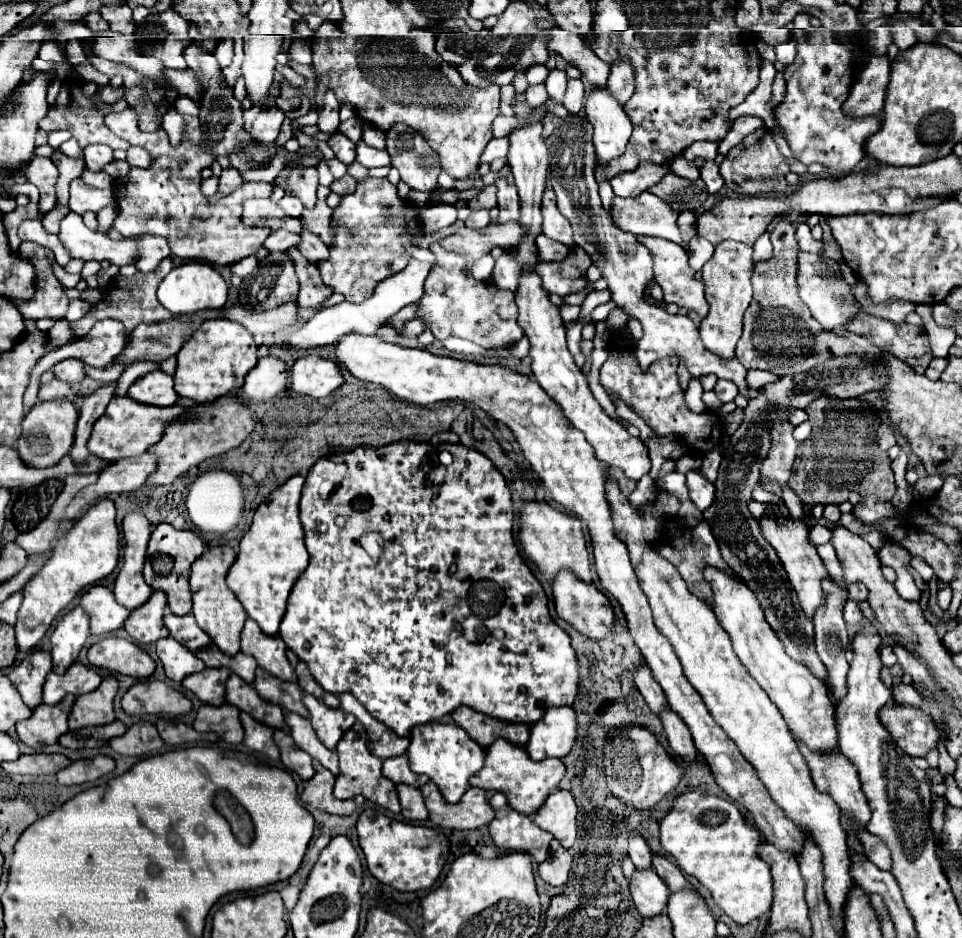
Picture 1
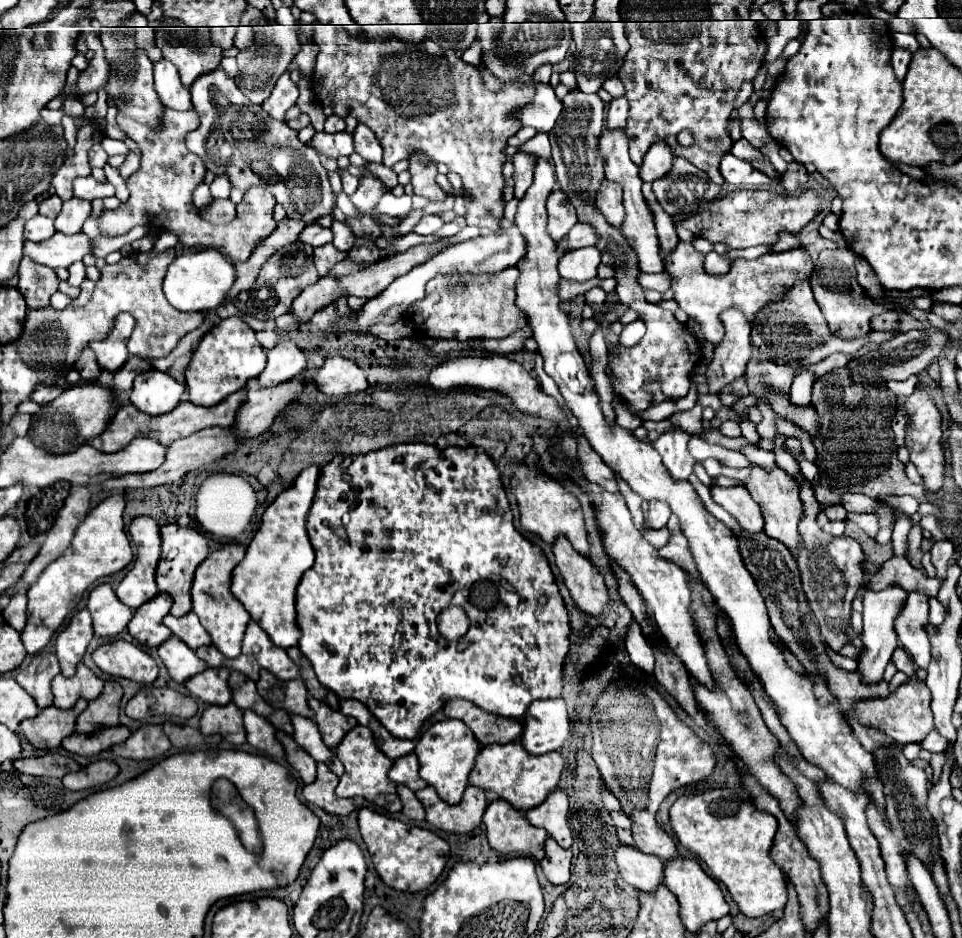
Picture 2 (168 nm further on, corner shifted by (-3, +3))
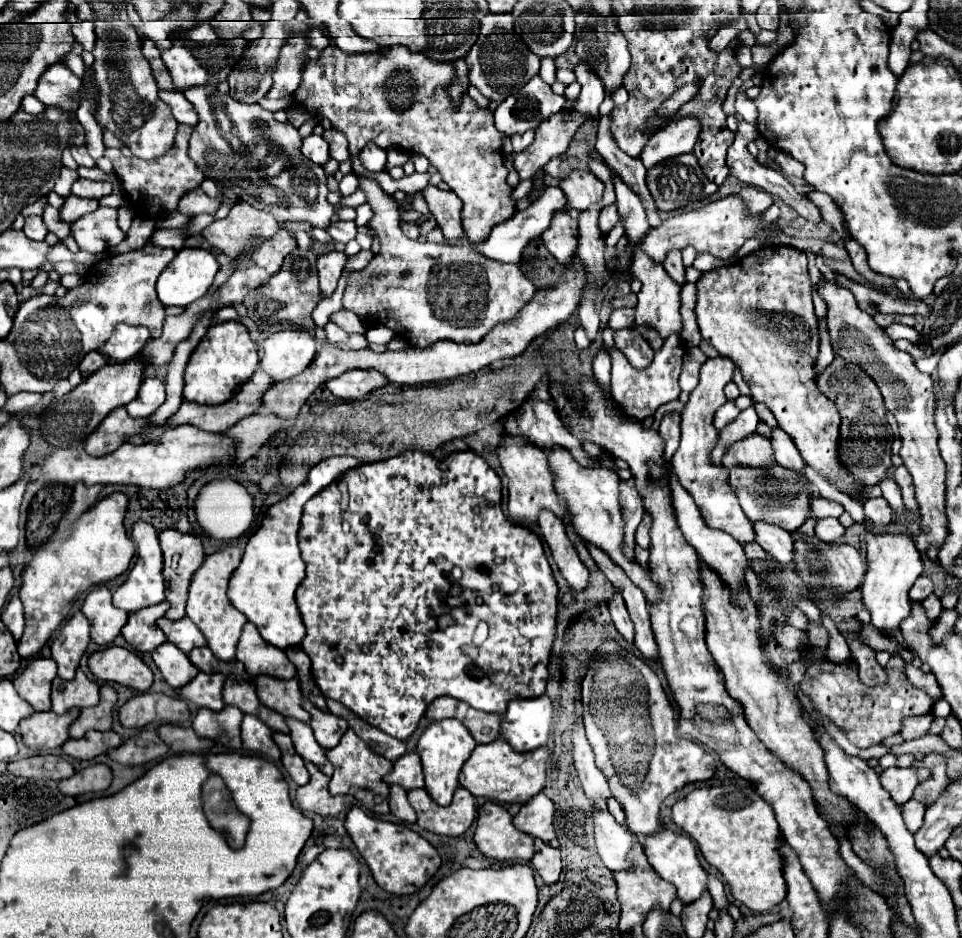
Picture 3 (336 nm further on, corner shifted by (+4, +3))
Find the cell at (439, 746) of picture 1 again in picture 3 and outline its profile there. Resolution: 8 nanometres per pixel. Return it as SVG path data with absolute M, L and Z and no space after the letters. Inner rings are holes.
M454 718L432 722L420 736L416 752L422 758L426 790L440 806L448 806L452 802L452 794L458 788L458 774L460 774L464 762L470 758L474 748L476 748L476 742L470 736L468 728L460 720L454 720Z

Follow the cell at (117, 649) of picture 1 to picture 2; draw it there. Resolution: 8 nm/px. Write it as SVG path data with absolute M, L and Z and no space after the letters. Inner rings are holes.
M125 640L101 644L93 652L93 662L111 676L123 676L143 684L151 684L159 674L157 662L145 650Z

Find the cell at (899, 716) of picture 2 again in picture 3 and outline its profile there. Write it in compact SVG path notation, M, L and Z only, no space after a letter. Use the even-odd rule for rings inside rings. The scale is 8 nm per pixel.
M890 658L886 664L886 674L888 680L882 686L868 688L858 678L856 660L848 660L838 666L830 660L810 662L804 670L800 688L810 698L812 708L820 718L836 724L854 746L868 748L874 744L882 744L882 740L892 734L898 734L904 718L928 714L934 704L924 690L914 688L908 682L906 664L902 658Z

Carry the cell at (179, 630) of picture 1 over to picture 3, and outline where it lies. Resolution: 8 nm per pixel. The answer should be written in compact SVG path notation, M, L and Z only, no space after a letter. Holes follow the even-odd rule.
M160 618L156 624L166 634L166 640L172 642L174 646L178 646L186 654L192 648L206 646L204 634L196 628L196 624L192 624L190 618L182 618L182 620L176 620L176 622L172 622L168 618Z

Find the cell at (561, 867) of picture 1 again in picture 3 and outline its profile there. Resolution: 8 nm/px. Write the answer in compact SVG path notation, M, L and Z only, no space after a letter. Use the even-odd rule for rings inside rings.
M536 838L536 854L534 858L530 860L532 868L538 870L538 874L542 876L542 880L546 884L554 884L558 882L560 878L560 872L562 872L562 866L560 866L560 850L544 844L542 840Z

